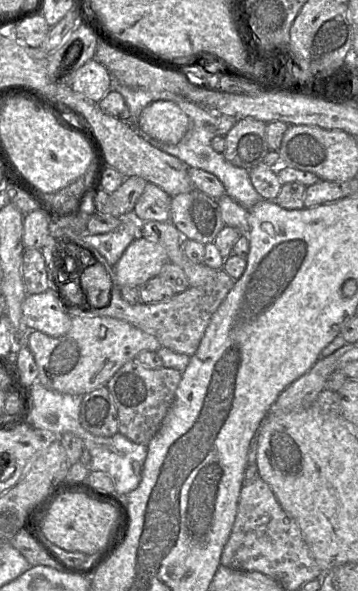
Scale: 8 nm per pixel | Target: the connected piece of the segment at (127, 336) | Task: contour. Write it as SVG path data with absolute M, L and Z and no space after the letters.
M71 316L70 330L59 337L52 337L38 330L27 334L25 344L31 350L38 368L38 382L45 388L72 395L84 396L107 385L114 374L142 351L157 351L161 346L157 338L128 322L107 316Z

